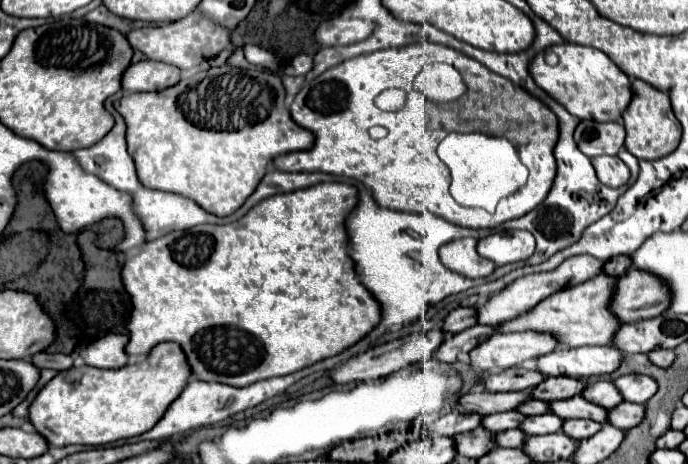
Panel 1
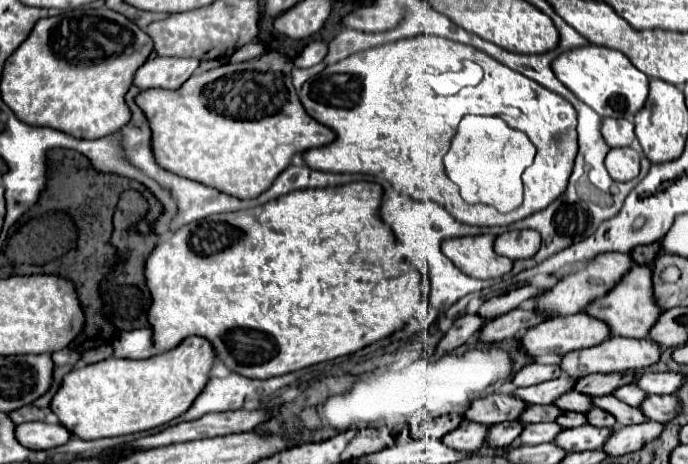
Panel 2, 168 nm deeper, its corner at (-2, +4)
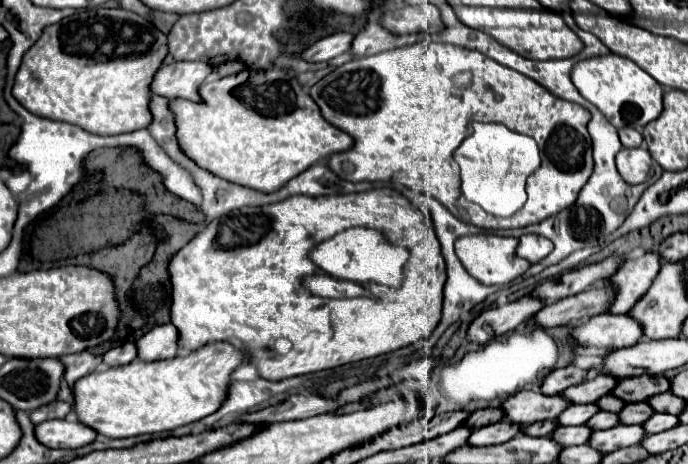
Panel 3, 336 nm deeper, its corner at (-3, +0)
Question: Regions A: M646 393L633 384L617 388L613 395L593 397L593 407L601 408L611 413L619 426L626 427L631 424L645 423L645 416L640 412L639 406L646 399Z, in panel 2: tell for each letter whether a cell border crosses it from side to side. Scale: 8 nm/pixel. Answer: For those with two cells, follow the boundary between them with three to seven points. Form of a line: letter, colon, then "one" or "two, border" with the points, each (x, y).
A: two, border (612, 395), (624, 401), (636, 407)

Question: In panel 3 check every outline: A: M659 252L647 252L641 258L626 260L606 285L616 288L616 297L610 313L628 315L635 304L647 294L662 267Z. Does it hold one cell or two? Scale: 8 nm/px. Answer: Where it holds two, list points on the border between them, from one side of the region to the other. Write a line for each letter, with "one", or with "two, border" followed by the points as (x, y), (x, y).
A: one

